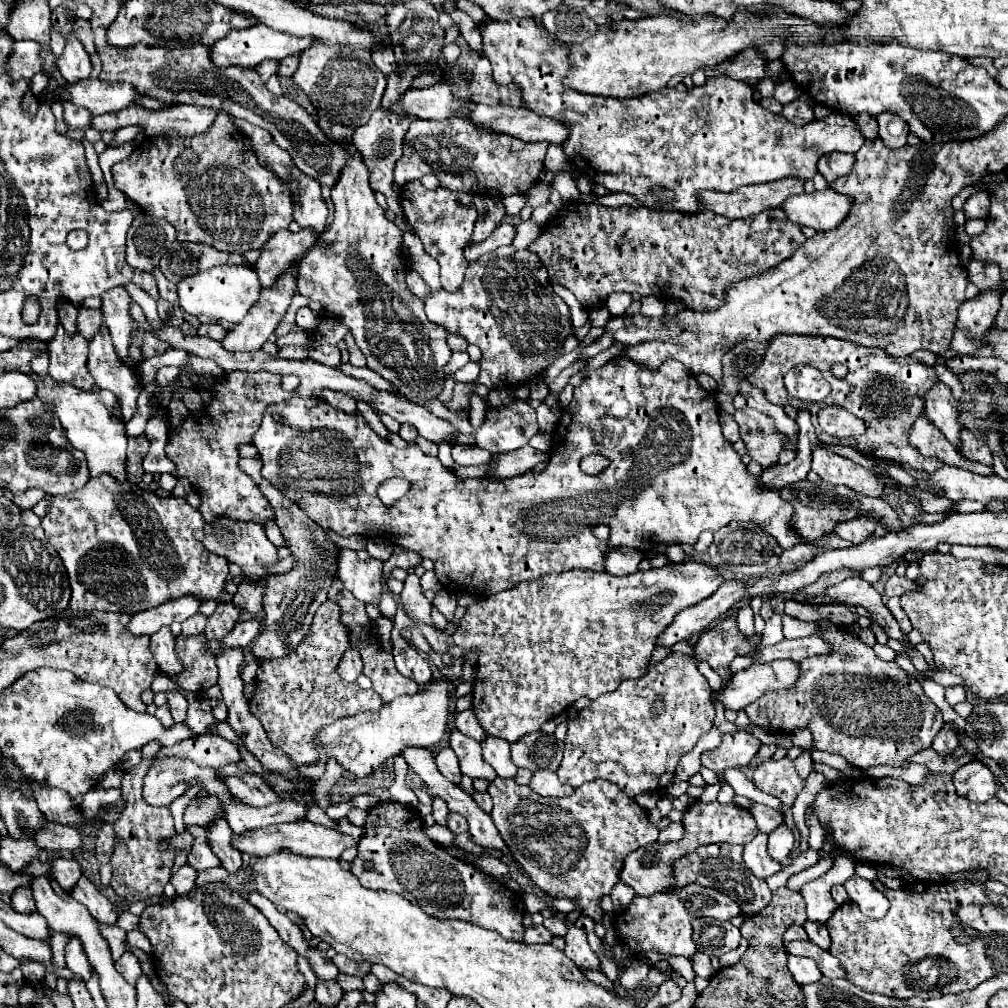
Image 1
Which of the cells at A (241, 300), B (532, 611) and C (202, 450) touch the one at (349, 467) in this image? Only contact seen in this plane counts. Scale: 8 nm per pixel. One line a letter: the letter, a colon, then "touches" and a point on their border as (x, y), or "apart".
A: apart
B: touches (542, 576)
C: touches (263, 415)

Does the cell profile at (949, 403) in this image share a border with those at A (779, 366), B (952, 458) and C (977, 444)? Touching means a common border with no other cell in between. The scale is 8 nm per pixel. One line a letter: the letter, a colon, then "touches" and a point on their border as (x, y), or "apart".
A: touches (924, 398)
B: touches (942, 434)
C: touches (960, 439)

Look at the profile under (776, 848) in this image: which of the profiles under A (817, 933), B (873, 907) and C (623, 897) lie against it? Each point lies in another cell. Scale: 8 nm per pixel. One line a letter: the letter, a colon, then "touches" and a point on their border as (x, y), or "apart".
A: apart
B: apart
C: apart

